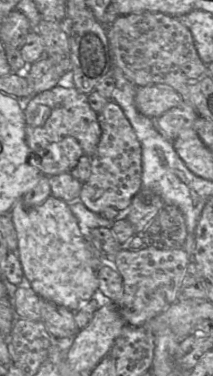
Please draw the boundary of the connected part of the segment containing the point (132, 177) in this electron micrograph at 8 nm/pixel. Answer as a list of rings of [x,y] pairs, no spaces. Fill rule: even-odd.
[[[109,100],[98,113],[98,122],[101,138],[91,157],[91,175],[82,185],[79,201],[96,214],[100,214],[107,207],[125,212],[142,189],[141,144],[122,108],[113,100]]]

